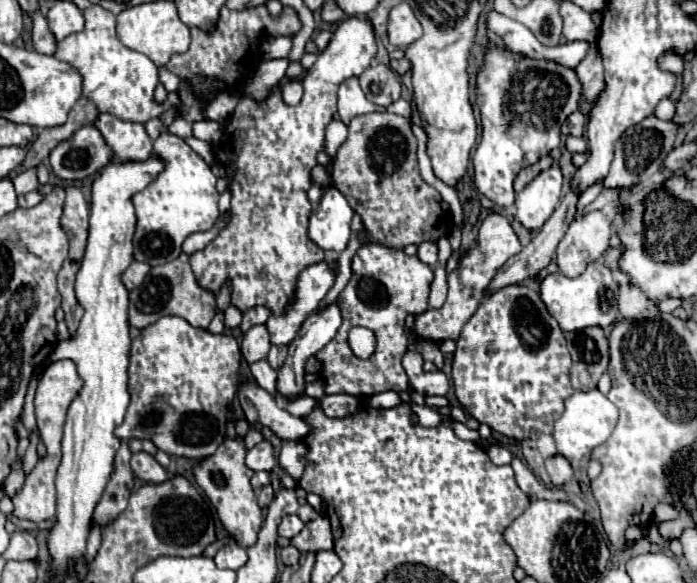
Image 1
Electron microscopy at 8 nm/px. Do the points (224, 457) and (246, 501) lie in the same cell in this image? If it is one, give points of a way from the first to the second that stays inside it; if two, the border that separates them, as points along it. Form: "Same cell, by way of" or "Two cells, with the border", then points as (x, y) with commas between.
Same cell, by way of (235, 481)

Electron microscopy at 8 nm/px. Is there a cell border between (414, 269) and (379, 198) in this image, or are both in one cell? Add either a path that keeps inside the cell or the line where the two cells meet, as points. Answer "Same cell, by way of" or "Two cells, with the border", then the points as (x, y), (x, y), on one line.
Two cells, with the border (363, 243), (383, 243), (388, 247), (404, 250)

